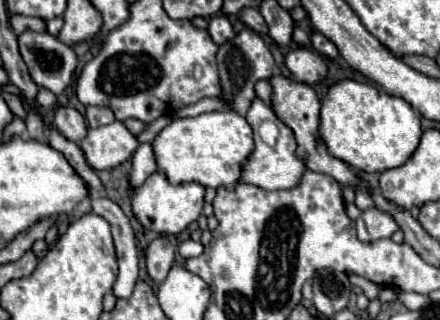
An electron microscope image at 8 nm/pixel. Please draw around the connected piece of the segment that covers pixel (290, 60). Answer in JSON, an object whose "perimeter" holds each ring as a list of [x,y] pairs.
{"perimeter":[[[298,47],[298,49],[290,51],[286,55],[286,67],[298,81],[308,83],[308,85],[322,81],[328,73],[328,67],[326,67],[326,61],[322,59],[322,55],[318,55],[312,49],[306,49],[306,47]]]}

